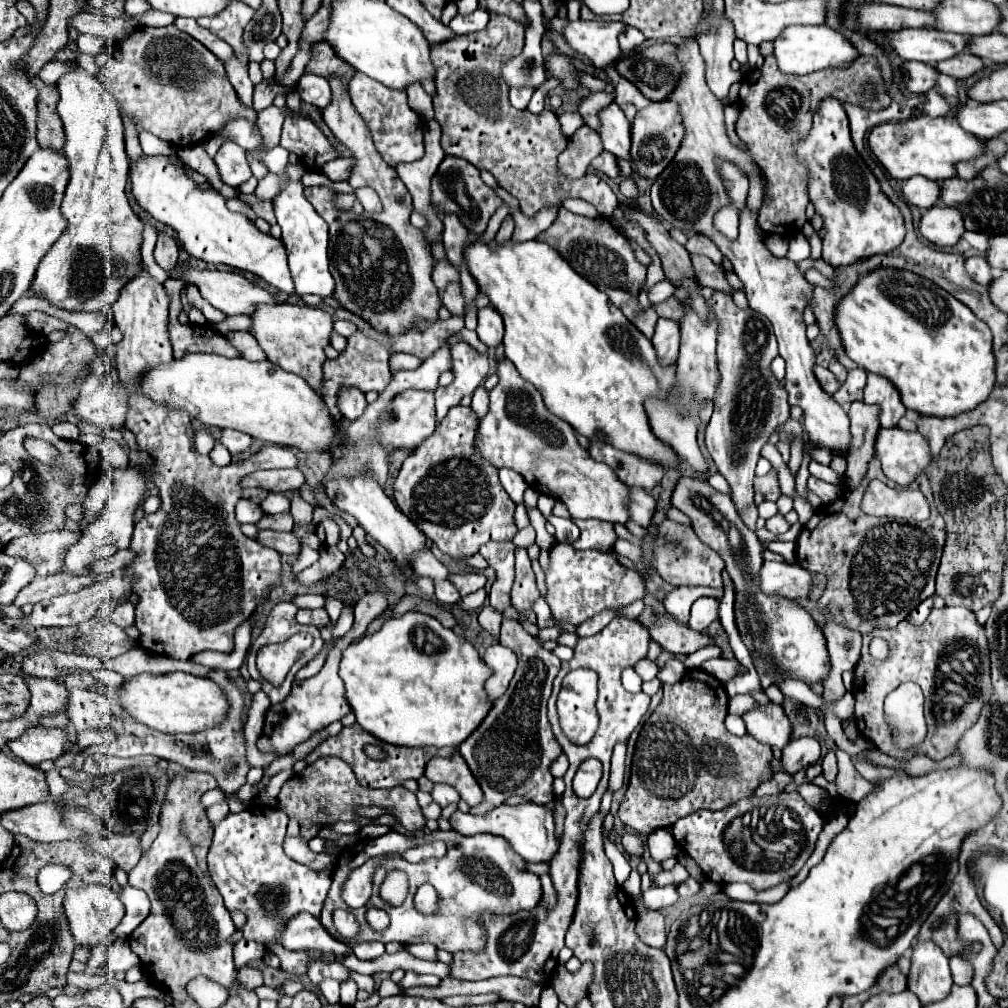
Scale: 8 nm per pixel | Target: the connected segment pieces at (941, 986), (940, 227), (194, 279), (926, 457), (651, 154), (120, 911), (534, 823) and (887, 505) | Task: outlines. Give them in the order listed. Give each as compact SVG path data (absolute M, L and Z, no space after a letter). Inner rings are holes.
M933 942L913 944L911 970L907 988L919 998L923 1006L933 1004L949 996L953 980L949 970L949 958Z
M933 206L923 214L919 232L935 246L955 246L965 232L963 216L957 208Z
M189 268L181 272L181 278L189 284L195 284L201 296L227 316L251 316L257 304L279 304L277 296L235 272Z
M881 428L877 436L877 456L881 458L883 474L905 488L925 472L931 460L931 450L925 436L919 432Z
M673 100L651 102L647 108L639 110L631 124L631 164L643 178L657 178L659 172L667 168L667 164L677 154L677 146L681 146L681 136L685 128L681 124L681 114L677 112L677 104Z
M81 886L75 890L67 890L65 914L69 918L69 926L71 926L75 944L83 946L83 948L95 948L97 944L101 944L101 940L105 940L115 930L115 926L125 916L125 908L123 908L121 900L109 888Z
M523 802L523 804L517 804L517 806L501 804L501 806L497 806L495 810L483 814L483 816L463 814L463 812L457 810L451 816L451 826L453 826L453 830L457 830L465 836L473 836L473 834L479 834L479 832L489 832L489 834L503 836L525 862L549 862L559 848L559 840L555 836L553 810L549 806L539 806L539 804L533 804L533 802Z
M871 480L861 500L861 510L873 516L893 516L901 520L927 520L929 504L919 490L893 490L881 480Z

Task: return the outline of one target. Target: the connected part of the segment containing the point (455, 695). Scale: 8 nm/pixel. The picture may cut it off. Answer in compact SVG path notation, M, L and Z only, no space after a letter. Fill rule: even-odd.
M407 612L401 618L389 618L383 628L343 650L339 676L345 682L347 702L357 722L381 742L403 744L411 748L423 746L459 746L491 710L485 696L485 680L493 670L479 658L477 650L453 630L441 626L435 618L421 612Z

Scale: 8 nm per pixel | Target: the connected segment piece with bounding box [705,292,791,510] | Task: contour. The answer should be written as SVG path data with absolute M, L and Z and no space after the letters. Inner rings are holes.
M723 292L711 296L711 310L717 316L717 362L721 382L713 396L713 416L707 424L705 444L721 476L733 490L733 502L741 510L753 504L753 478L759 450L769 436L789 418L787 392L771 374L771 360L777 356L777 340L767 318L751 320L747 310L735 306L733 298Z

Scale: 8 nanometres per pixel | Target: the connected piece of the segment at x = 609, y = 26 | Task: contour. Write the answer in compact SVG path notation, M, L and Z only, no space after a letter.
M577 20L567 24L563 36L577 54L587 56L597 68L605 68L619 60L619 34L625 32L625 28L627 24L623 22Z

